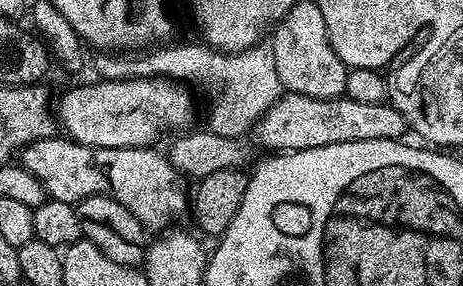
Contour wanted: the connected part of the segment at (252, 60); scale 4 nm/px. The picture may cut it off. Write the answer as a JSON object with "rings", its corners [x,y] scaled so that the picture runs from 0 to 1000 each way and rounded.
{"rings":[[[438,143],[423,147],[330,185],[322,178],[313,185],[317,192],[292,206],[279,203],[279,192],[233,196],[225,266],[240,280],[369,273],[384,287],[430,290],[460,325],[449,455],[503,483],[536,469],[616,318],[598,252],[587,147],[566,143],[531,175],[501,182],[464,175]]]}

